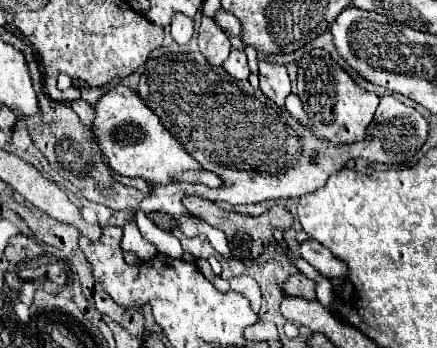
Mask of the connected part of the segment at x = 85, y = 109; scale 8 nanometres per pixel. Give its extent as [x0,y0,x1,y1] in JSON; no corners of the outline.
[70,100,94,128]

